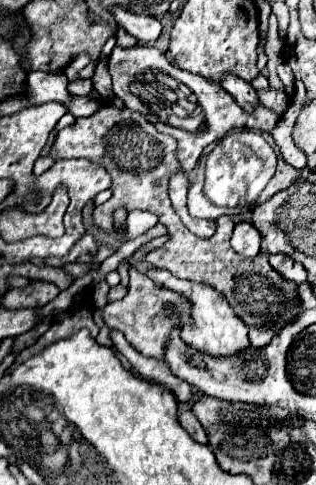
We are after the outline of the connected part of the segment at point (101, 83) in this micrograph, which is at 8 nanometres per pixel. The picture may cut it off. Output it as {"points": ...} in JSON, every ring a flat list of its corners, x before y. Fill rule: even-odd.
{"points":[[99,60,97,70,95,70,95,76,91,78,91,82,93,82,93,88,99,90,99,94,101,94,105,100,113,100,111,78,109,78,109,72,107,72,107,60]]}

